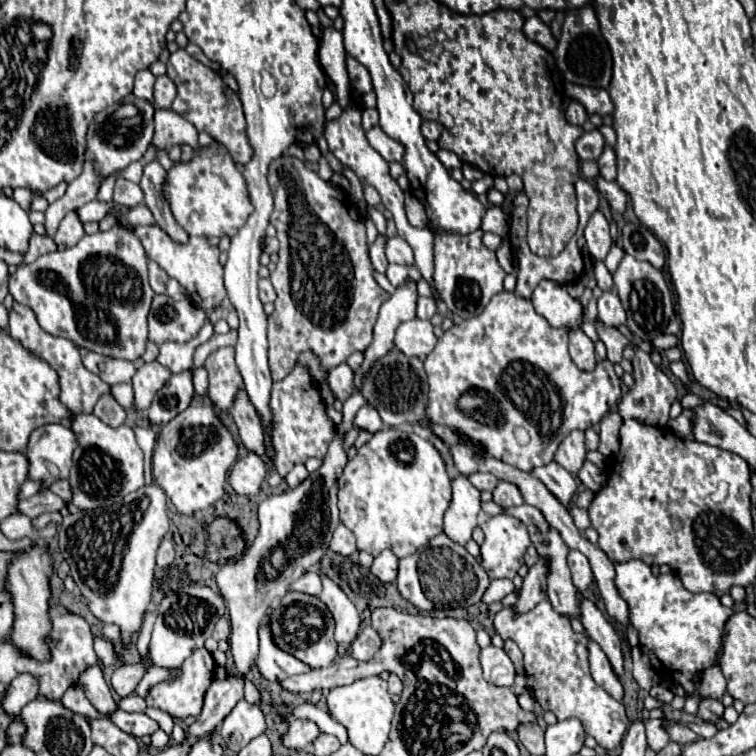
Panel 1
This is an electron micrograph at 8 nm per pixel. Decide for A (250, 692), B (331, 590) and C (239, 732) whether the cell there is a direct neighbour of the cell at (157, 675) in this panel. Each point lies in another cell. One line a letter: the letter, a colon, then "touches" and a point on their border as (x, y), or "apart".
A: apart
B: apart
C: apart

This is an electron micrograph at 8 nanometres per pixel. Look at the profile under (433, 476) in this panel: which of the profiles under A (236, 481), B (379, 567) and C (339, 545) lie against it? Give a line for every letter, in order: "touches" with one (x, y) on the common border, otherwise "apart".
A: apart
B: touches (388, 549)
C: touches (352, 533)

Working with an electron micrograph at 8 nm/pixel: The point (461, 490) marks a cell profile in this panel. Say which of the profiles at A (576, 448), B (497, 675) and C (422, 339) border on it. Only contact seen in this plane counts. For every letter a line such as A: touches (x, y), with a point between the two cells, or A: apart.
A: apart
B: apart
C: apart

